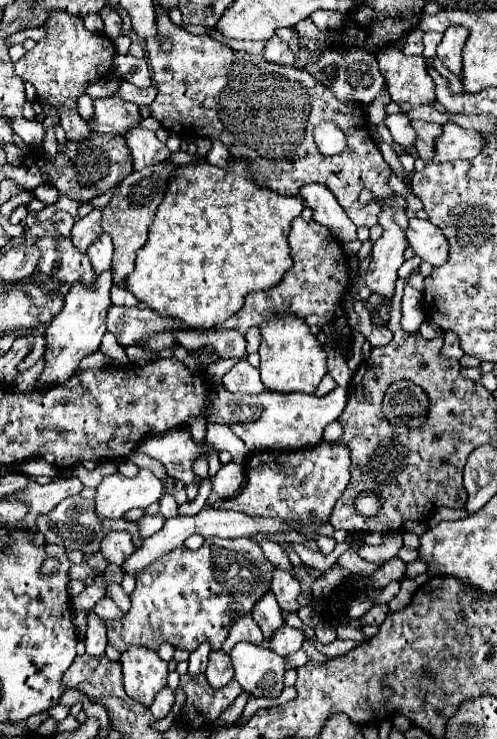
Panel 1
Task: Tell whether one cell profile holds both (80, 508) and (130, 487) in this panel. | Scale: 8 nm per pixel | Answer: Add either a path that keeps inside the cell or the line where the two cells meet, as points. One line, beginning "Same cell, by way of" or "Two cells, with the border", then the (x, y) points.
Two cells, with the border (94, 500), (95, 514), (97, 514), (97, 516), (102, 521), (113, 521), (124, 518)

